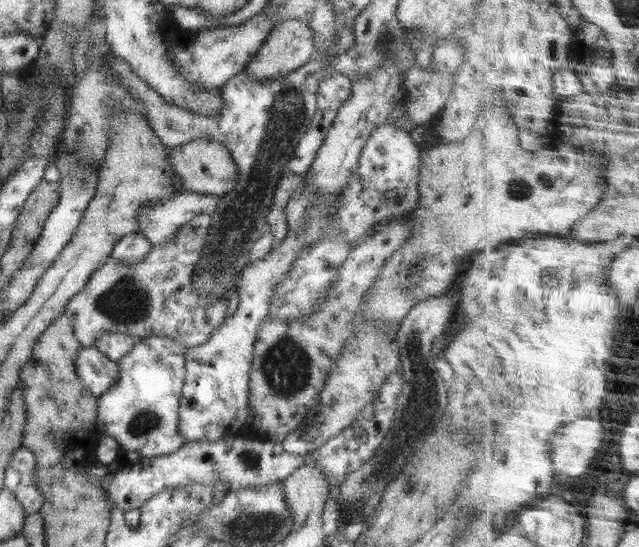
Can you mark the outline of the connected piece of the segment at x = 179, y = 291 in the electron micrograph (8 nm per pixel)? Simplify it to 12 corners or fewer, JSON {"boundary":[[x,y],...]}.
{"boundary":[[210,216],[139,263],[110,256],[66,311],[102,332],[208,342],[226,303],[191,285]]}

